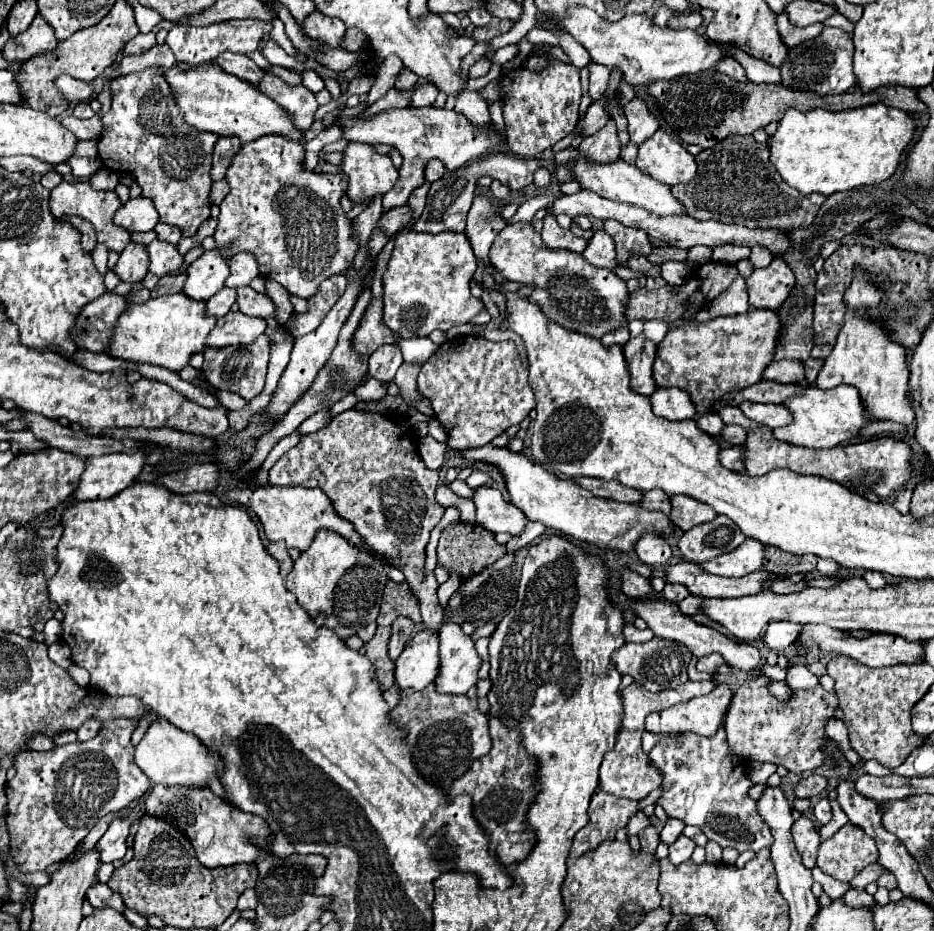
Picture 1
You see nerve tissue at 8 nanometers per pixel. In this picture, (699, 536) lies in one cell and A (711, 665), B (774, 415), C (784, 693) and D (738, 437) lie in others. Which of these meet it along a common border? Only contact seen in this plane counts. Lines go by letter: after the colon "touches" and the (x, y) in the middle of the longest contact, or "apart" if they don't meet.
A: apart
B: apart
C: apart
D: apart

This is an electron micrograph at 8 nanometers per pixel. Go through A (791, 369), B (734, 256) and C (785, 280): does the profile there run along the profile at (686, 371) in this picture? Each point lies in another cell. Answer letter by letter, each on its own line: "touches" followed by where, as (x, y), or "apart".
A: touches (766, 368)
B: apart
C: touches (764, 308)

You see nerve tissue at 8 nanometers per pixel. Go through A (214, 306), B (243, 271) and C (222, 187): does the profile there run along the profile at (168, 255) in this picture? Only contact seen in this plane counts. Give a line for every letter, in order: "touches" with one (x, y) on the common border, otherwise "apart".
A: apart
B: apart
C: apart

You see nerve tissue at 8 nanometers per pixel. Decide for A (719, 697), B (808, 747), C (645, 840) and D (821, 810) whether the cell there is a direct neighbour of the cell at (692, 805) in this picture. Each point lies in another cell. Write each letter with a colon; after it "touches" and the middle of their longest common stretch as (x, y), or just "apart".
A: touches (702, 735)
B: touches (731, 751)
C: apart
D: apart

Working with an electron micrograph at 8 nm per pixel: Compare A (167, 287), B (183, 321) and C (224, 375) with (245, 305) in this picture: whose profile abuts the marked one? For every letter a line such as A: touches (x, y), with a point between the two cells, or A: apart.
A: apart
B: apart
C: apart

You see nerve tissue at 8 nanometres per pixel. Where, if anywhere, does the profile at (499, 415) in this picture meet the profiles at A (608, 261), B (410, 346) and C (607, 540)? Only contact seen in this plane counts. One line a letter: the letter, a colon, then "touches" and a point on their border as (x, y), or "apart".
A: apart
B: touches (430, 356)
C: touches (475, 447)

